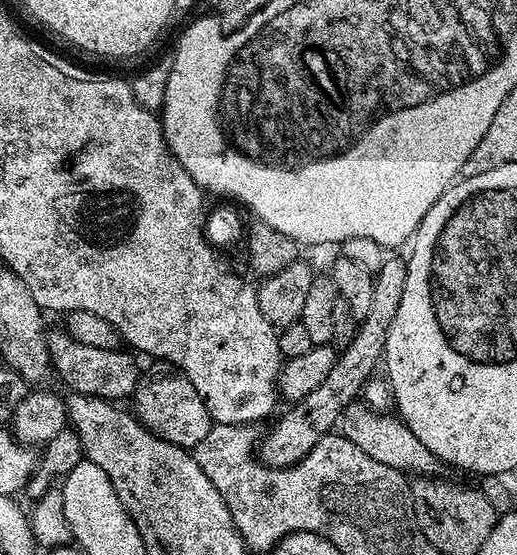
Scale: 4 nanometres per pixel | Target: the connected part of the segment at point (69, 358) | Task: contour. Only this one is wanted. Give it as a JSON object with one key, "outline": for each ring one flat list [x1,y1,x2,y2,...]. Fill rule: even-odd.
{"outline":[[65,335,51,336,48,344,53,372,70,388,71,394,99,397,101,401,118,403,121,402,121,397,129,398,133,394,134,388,138,386,140,368,138,369,137,363,134,362,135,354,133,352,122,353,121,348,88,347,85,343,73,341]]}

